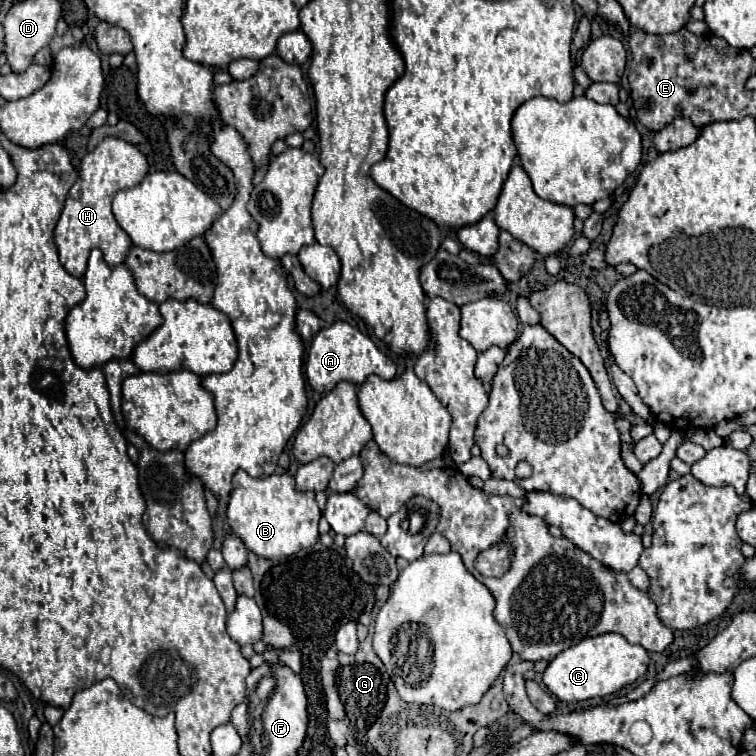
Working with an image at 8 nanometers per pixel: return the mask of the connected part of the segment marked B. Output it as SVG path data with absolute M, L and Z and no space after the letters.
M238 470L232 480L232 494L228 504L228 524L236 536L242 538L246 548L262 558L276 560L292 556L318 542L318 520L322 516L314 492L296 492L290 474L272 474L268 478L252 478Z

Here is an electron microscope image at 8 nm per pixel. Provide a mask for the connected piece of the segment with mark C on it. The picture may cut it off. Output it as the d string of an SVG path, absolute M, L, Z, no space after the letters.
M602 634L586 638L580 644L560 652L544 672L546 688L562 702L584 702L590 698L610 696L646 674L650 664L648 652L640 644L628 644L620 634Z

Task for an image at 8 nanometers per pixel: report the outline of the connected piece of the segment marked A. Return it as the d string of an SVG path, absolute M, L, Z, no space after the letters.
M336 320L332 326L322 328L314 336L308 348L308 356L306 356L306 380L314 392L326 394L342 380L352 382L352 384L362 384L370 374L376 374L384 380L392 380L396 376L396 366L358 328L350 326L348 322Z

